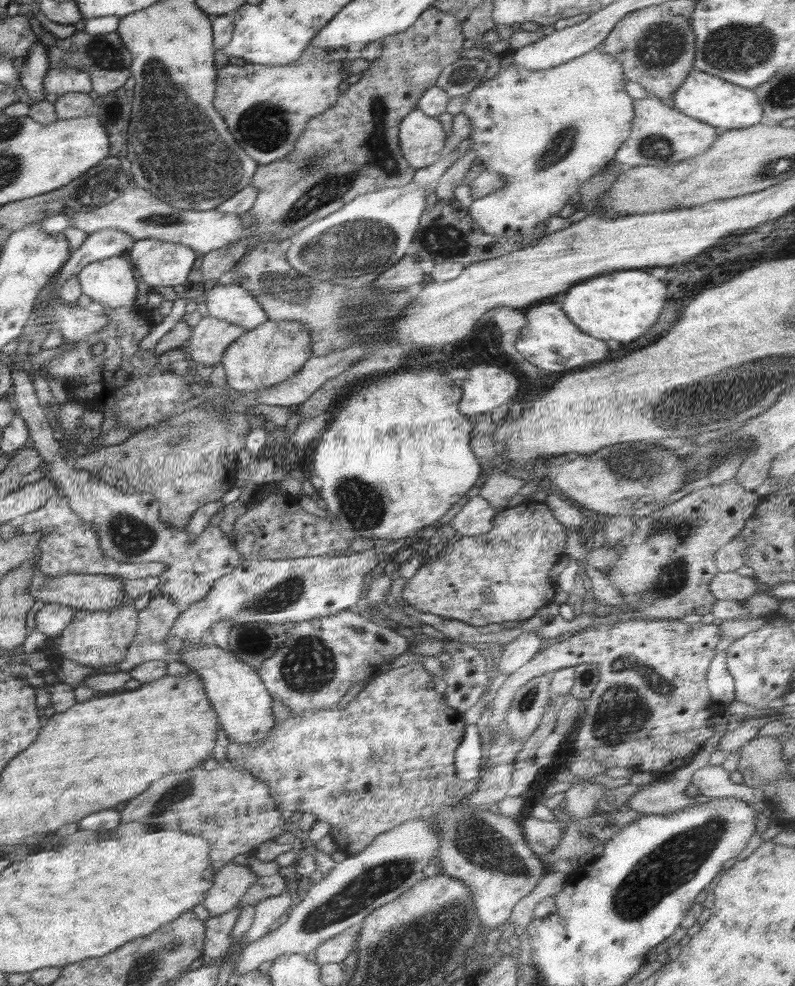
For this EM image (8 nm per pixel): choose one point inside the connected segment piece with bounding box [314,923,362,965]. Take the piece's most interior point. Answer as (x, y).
(334, 950)

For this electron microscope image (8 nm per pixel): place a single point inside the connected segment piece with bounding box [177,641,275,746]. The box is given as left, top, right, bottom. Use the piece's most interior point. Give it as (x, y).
(243, 706)

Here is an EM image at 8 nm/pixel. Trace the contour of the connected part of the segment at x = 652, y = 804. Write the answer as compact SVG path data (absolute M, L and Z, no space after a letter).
M711 740L682 768L674 772L672 781L656 782L640 786L640 792L632 794L624 802L630 810L640 811L644 815L670 814L692 804L701 802L698 795L691 793L692 774L708 765L710 754L716 742Z

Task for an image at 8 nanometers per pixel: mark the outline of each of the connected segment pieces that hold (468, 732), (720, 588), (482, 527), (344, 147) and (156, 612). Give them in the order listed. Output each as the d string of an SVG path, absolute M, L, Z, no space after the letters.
M467 723L464 738L455 750L455 771L458 772L460 780L476 779L482 770L479 728L478 724Z
M736 571L719 573L710 586L717 600L738 600L744 602L758 592L758 580L740 576Z
M477 495L462 506L449 524L463 537L486 534L492 528L492 520L497 513L495 507Z
M434 6L424 10L405 31L386 35L380 41L383 46L382 55L370 62L369 68L362 72L360 81L340 94L333 108L309 121L294 152L274 163L259 165L250 182L252 187L258 188L258 198L252 204L251 210L241 218L245 226L244 236L232 246L222 246L204 255L200 274L205 281L219 279L246 254L248 236L251 234L249 227L252 217L249 214L256 217L261 240L268 240L268 237L272 237L272 240L282 239L291 237L306 229L312 222L337 212L358 196L384 188L402 187L412 180L416 169L401 154L398 137L400 123L412 110L417 109L424 92L436 85L444 67L461 58L460 54L468 43L462 34L461 23L454 16L450 16L450 13Z
M160 595L141 610L137 638L129 648L125 660L118 663L118 669L129 672L139 664L170 657L170 647L166 645L172 626L180 612L166 596Z

